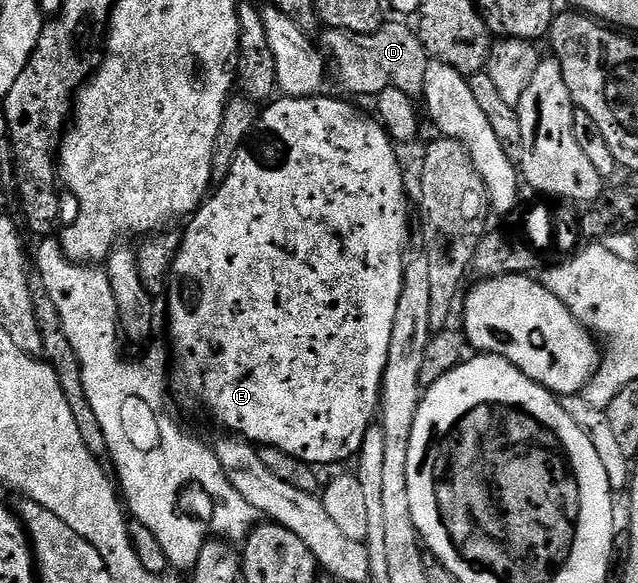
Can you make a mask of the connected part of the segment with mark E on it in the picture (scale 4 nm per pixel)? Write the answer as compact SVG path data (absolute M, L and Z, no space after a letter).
M276 97L267 104L268 107L259 112L259 126L265 127L288 152L284 155L284 164L281 167L263 167L258 160L247 153L240 153L230 165L219 184L220 191L213 190L208 198L204 200L198 217L191 220L188 228L182 231L180 248L176 253L176 259L172 263L171 274L168 277L166 300L168 299L168 331L172 334L172 347L174 352L174 375L184 379L184 383L204 402L204 407L225 427L225 432L235 433L243 437L253 445L260 447L273 447L282 449L282 453L290 453L290 457L298 457L302 461L313 465L320 463L340 463L343 459L359 456L360 446L366 437L369 427L373 426L378 415L380 406L380 386L384 384L384 370L386 369L386 357L390 353L390 333L394 330L394 313L398 313L398 297L402 297L402 285L404 284L404 246L408 243L408 195L404 192L404 171L400 168L400 159L396 156L397 148L388 136L383 125L371 114L363 115L356 107L343 103L340 99L324 99L325 97L313 97L310 99L289 99L287 97Z

